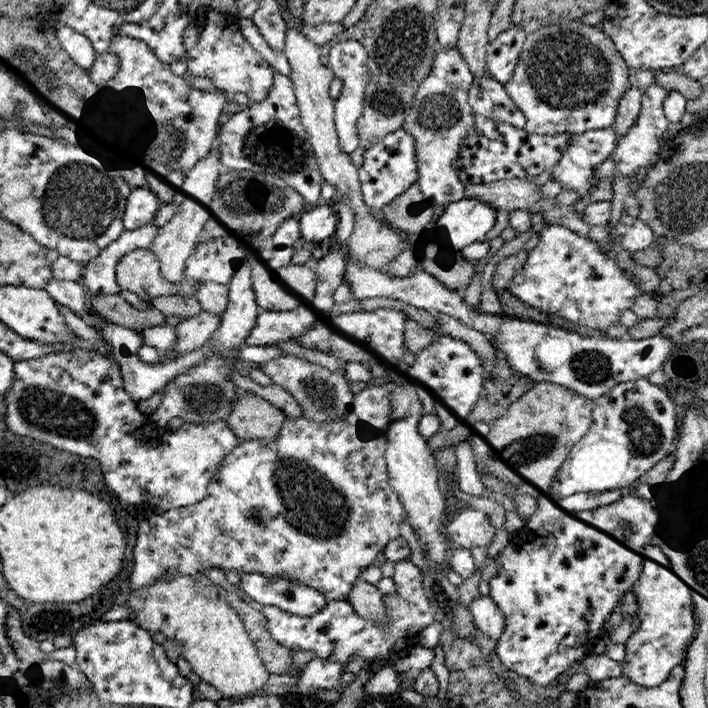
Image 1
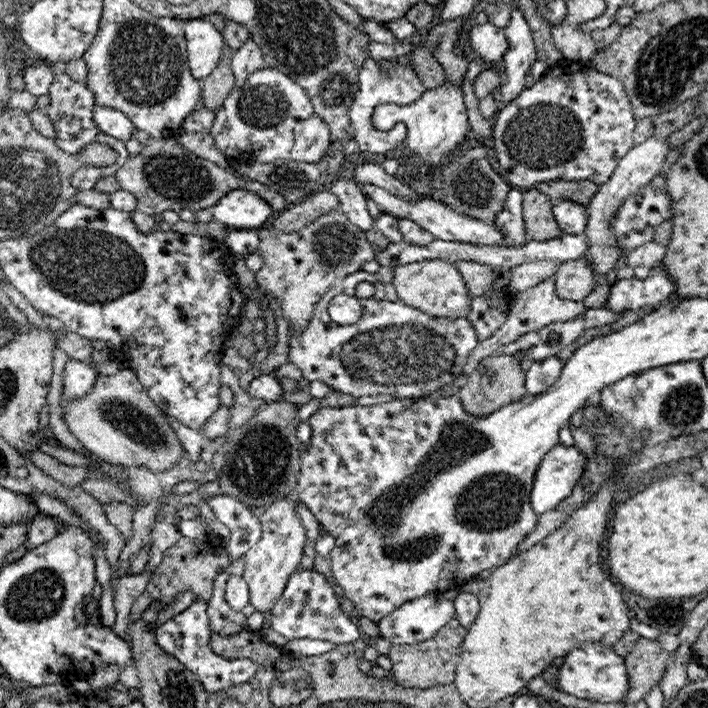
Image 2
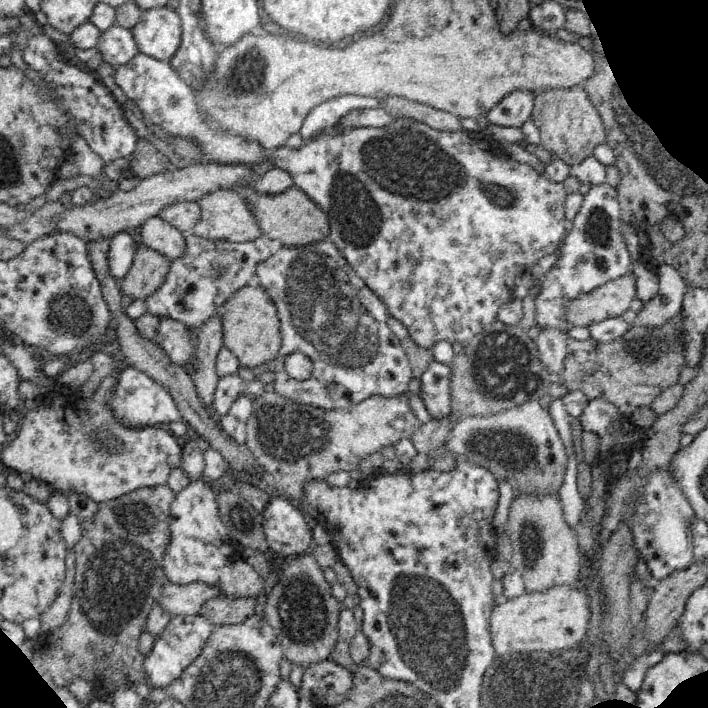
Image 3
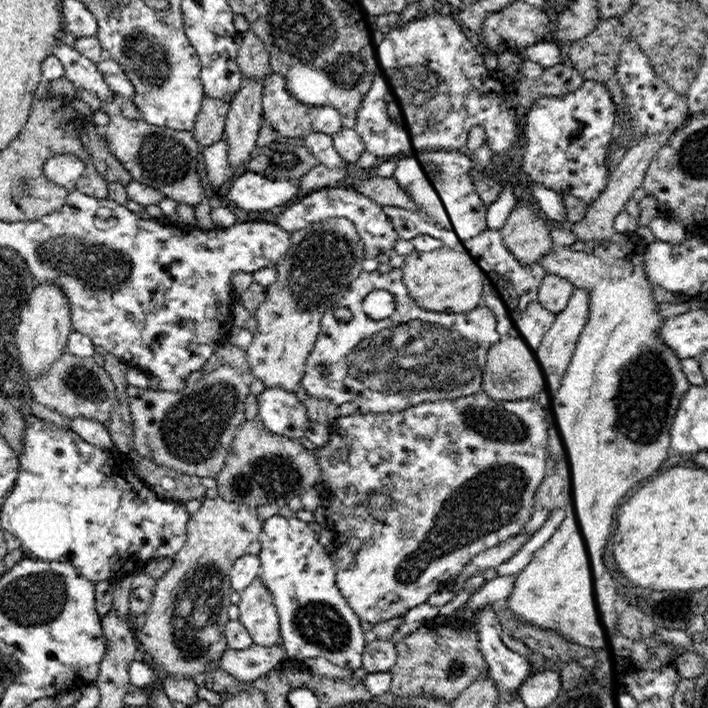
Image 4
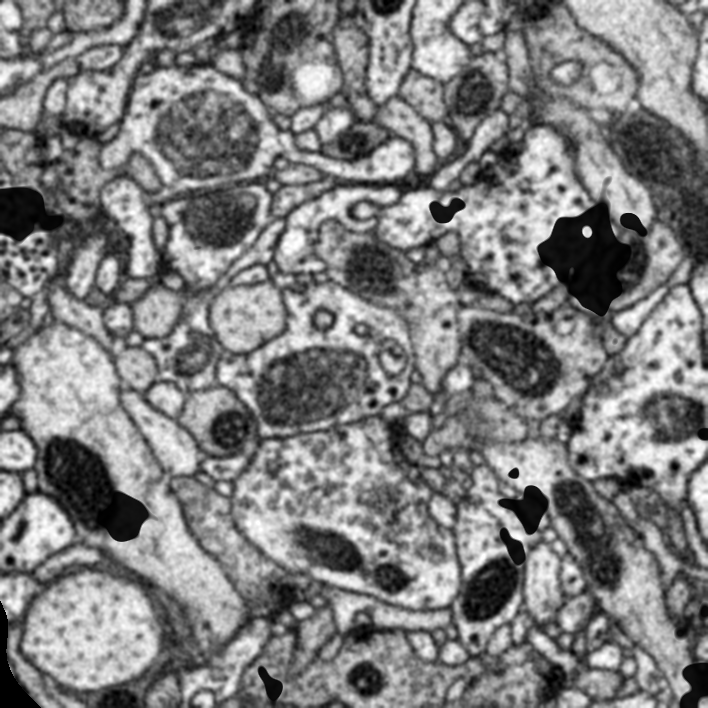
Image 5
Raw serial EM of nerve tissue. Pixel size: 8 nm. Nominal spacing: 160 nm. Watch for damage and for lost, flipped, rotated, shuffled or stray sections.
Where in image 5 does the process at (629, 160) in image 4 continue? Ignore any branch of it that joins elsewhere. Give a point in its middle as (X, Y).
(81, 317)

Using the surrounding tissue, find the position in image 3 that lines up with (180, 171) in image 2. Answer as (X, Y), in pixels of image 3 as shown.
(296, 600)

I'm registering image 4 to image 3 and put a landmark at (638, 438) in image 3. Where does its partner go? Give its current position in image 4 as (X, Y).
(131, 545)

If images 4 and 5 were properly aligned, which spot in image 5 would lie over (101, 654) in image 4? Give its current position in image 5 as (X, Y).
(697, 547)

